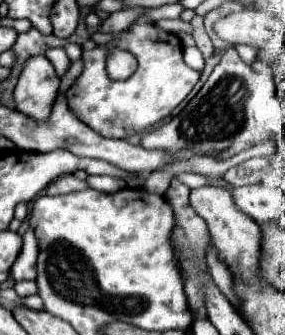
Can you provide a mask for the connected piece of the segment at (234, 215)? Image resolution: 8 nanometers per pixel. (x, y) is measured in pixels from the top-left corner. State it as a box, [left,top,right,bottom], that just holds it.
[191,185,261,279]

